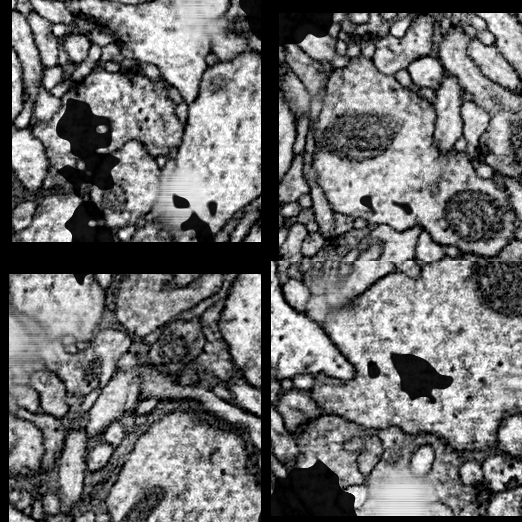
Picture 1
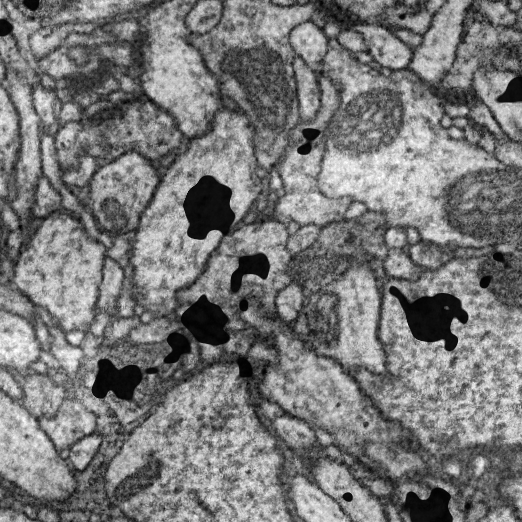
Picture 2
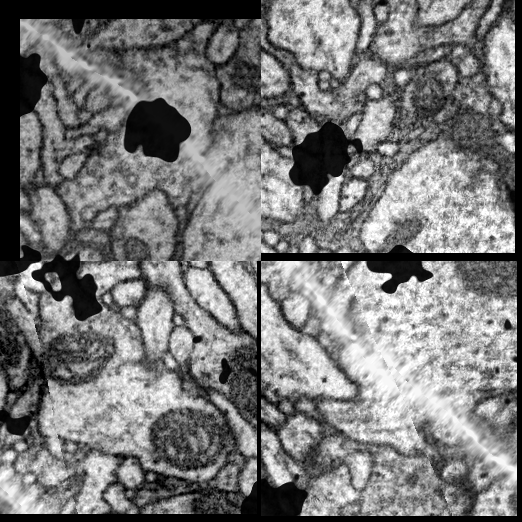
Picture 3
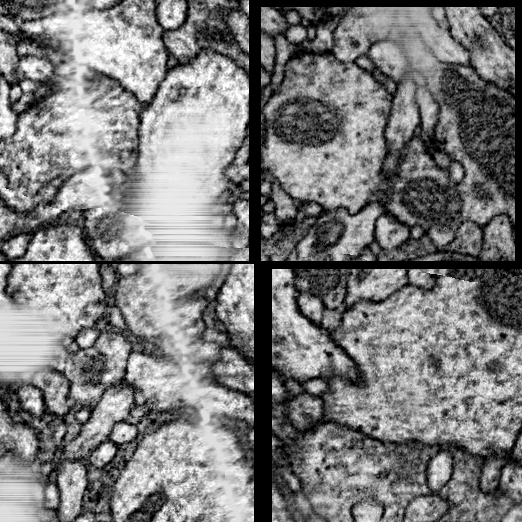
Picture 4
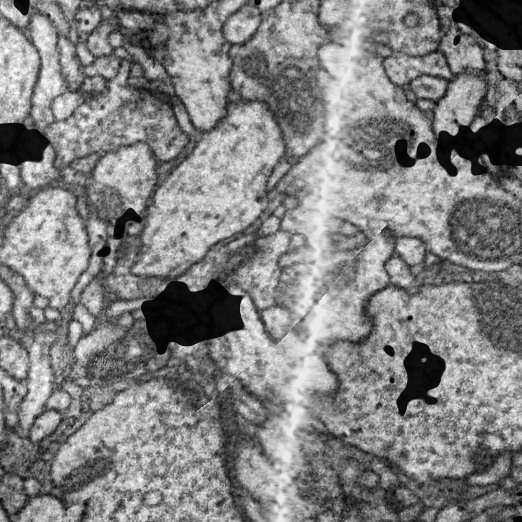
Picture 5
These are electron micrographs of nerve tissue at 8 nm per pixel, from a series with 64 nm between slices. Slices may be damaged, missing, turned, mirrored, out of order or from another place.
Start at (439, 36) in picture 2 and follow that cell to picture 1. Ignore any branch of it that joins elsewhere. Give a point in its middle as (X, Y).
(448, 103)

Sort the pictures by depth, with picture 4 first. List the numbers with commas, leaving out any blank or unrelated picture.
4, 1, 3, 5, 2

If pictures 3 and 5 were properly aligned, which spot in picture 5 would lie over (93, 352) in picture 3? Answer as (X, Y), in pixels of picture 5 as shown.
(386, 140)

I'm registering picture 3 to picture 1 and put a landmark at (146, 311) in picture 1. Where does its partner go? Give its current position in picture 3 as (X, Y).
(401, 47)

